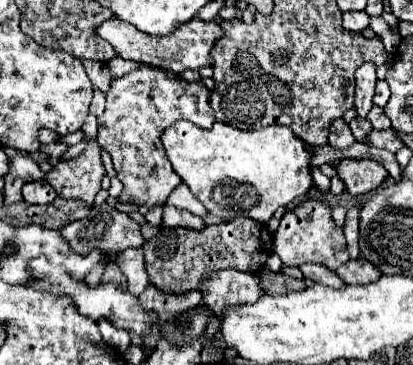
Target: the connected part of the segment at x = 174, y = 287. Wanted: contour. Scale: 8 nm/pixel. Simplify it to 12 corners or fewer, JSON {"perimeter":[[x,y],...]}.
{"perimeter":[[236,217],[162,227],[144,243],[148,281],[188,293],[218,269],[258,273],[268,225]]}

